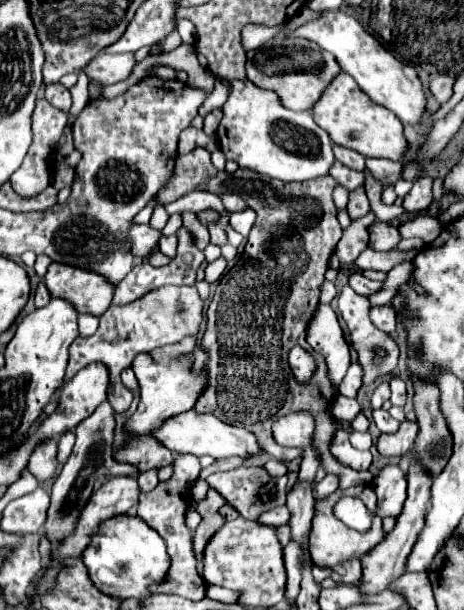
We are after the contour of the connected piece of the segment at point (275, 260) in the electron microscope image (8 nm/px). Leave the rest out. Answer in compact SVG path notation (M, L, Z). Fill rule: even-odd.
M195 148L191 154L177 156L173 174L169 176L167 184L157 192L155 202L165 204L173 202L193 190L207 190L213 194L223 194L223 190L231 190L239 194L249 208L257 212L257 222L249 234L247 246L243 250L243 256L237 260L237 264L219 280L213 300L207 308L207 328L201 340L203 350L207 352L205 360L205 372L207 372L207 386L201 392L195 410L197 412L209 412L221 418L227 424L243 426L251 432L257 434L259 444L263 450L267 450L271 456L291 462L301 456L299 448L285 448L279 446L271 434L271 424L295 410L311 410L315 412L317 428L315 428L315 444L321 450L321 466L327 474L337 475L339 477L339 488L345 490L351 486L367 485L371 483L373 475L369 471L353 471L339 464L335 457L327 450L331 442L331 434L335 434L335 418L331 416L329 408L331 402L335 400L335 392L331 390L331 382L327 378L327 368L323 358L307 344L305 334L307 334L307 324L313 318L317 306L319 306L319 288L325 280L325 272L329 268L331 254L335 252L335 246L341 238L341 226L337 222L337 208L333 204L333 188L335 180L331 176L315 178L315 180L305 180L305 182L279 182L269 176L243 170L239 168L237 172L227 172L227 170L217 170L211 164L211 154L205 148ZM293 346L303 346L311 356L315 358L317 370L311 378L309 384L299 384L291 372L289 366L289 352Z

